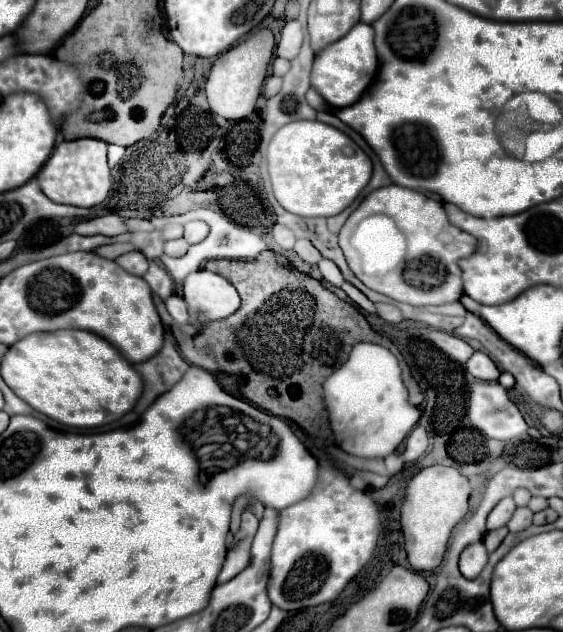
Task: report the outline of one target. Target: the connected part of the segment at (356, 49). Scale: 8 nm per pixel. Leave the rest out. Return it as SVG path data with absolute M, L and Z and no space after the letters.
M357 23L345 37L315 53L313 67L311 67L311 87L331 107L341 109L353 105L363 95L363 91L375 77L375 71L377 71L377 53L373 45L373 29L371 25Z

